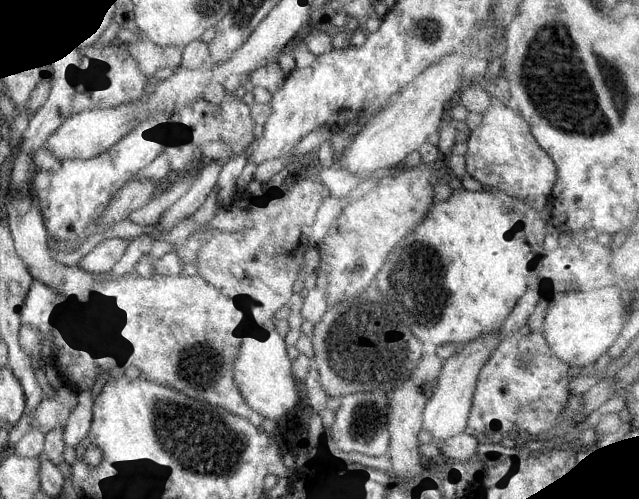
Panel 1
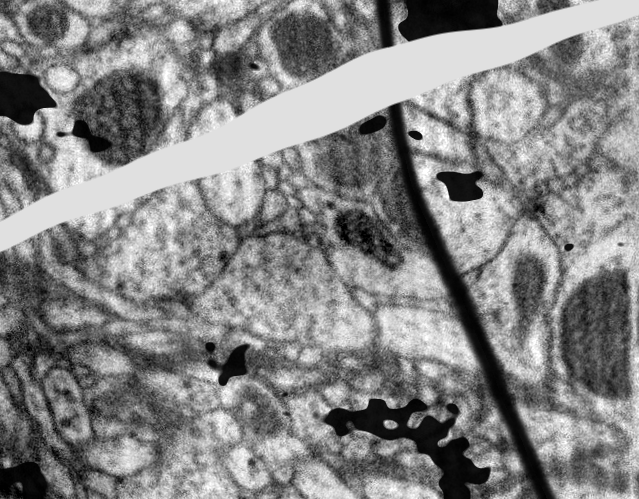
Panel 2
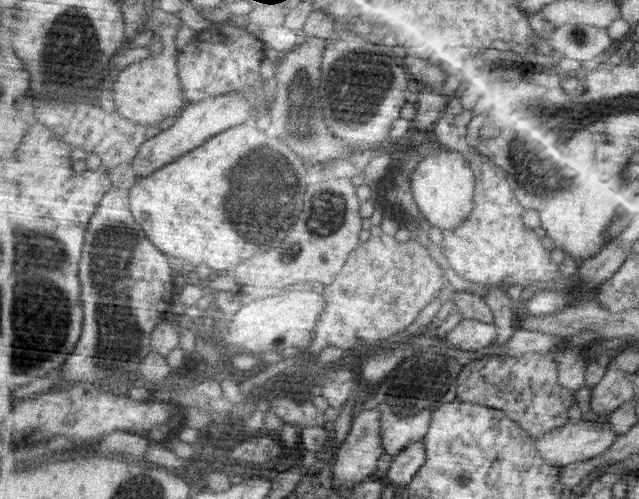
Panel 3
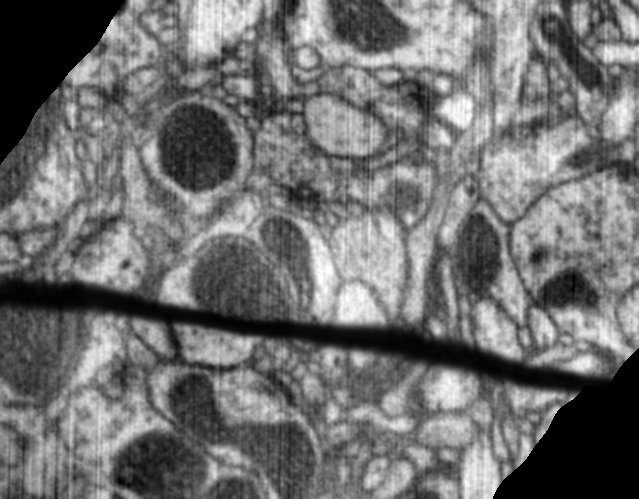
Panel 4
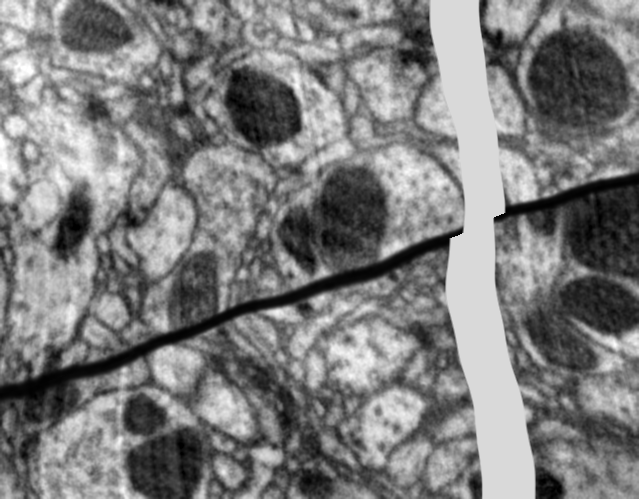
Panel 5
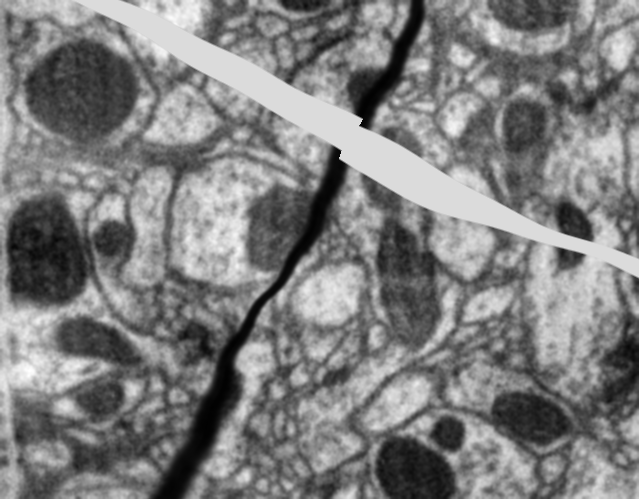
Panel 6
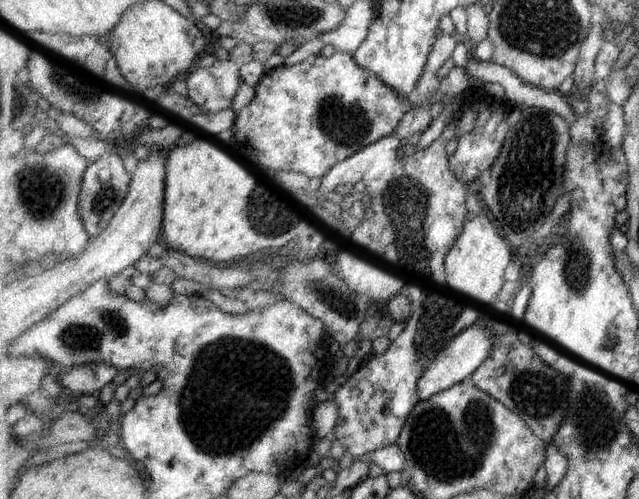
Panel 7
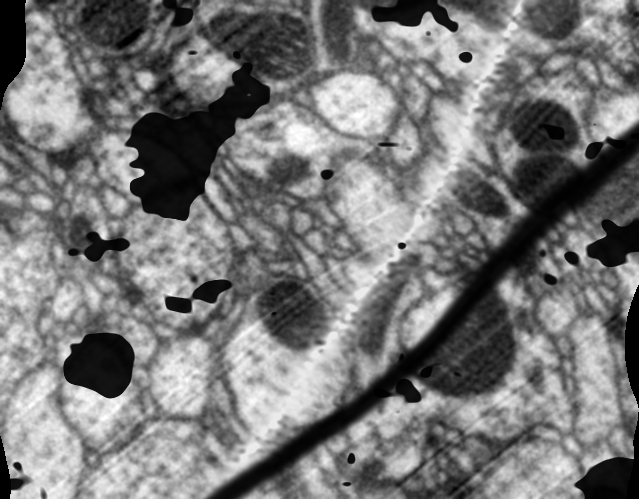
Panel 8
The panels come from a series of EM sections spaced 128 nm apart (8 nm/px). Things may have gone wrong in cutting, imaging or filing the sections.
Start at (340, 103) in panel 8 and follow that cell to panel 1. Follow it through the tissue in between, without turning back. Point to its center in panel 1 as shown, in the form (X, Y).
(260, 373)

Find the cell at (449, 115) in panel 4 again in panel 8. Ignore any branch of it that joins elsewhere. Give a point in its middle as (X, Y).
(405, 142)

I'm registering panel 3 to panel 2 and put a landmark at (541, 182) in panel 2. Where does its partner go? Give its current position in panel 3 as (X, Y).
(101, 163)

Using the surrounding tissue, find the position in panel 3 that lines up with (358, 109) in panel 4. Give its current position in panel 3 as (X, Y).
(481, 209)

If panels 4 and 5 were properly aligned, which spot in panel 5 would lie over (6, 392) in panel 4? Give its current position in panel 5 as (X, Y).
(633, 79)

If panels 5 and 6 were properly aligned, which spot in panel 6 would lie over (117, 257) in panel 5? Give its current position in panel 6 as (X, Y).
(501, 243)

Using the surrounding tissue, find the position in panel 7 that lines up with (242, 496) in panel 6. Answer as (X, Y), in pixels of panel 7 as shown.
(281, 490)

